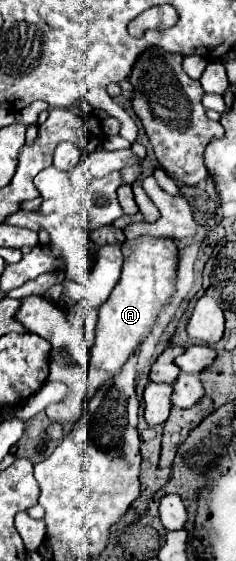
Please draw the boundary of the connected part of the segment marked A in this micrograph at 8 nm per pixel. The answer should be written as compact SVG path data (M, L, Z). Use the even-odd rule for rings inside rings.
M138 237L132 241L126 241L122 245L124 253L124 267L122 277L106 303L98 309L98 325L96 325L96 341L92 347L92 363L88 371L88 389L86 399L92 399L96 395L96 389L104 385L104 381L110 381L128 357L134 355L142 347L142 343L154 333L158 327L160 313L170 303L170 299L176 293L176 281L178 281L178 245L170 237Z

